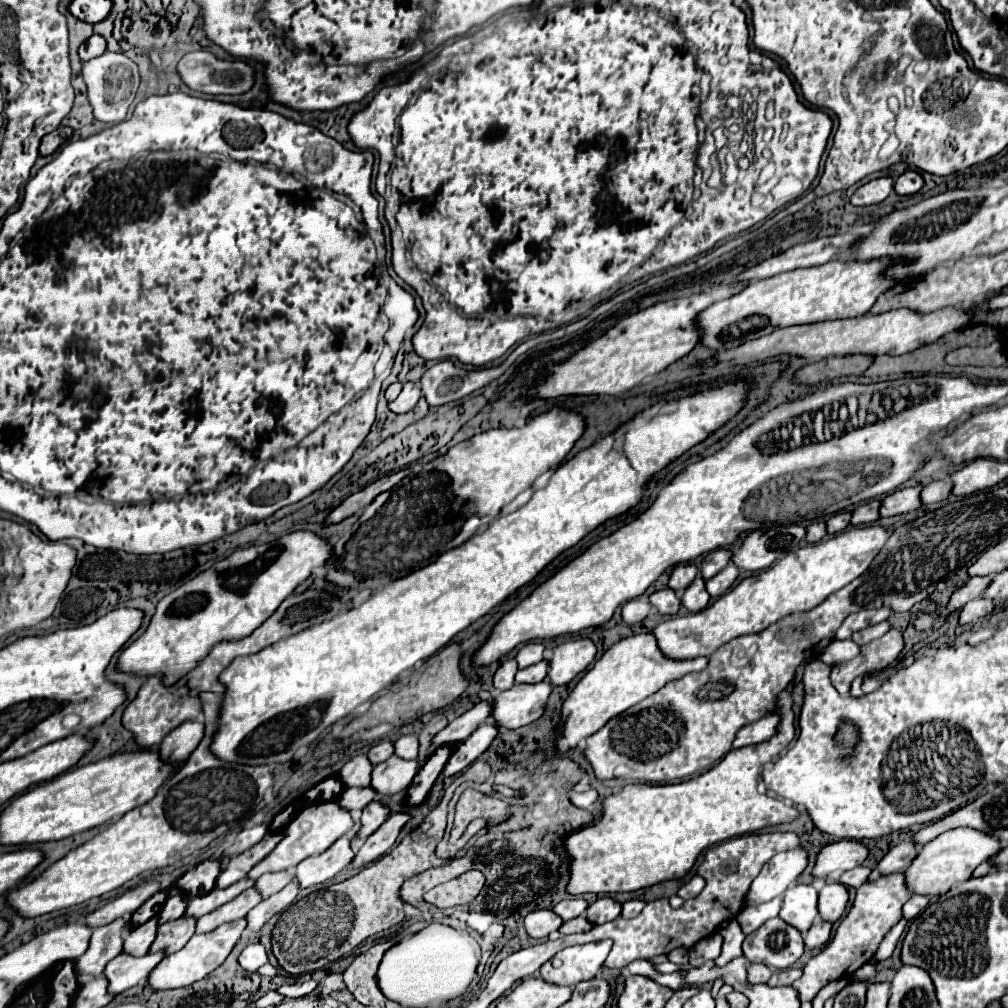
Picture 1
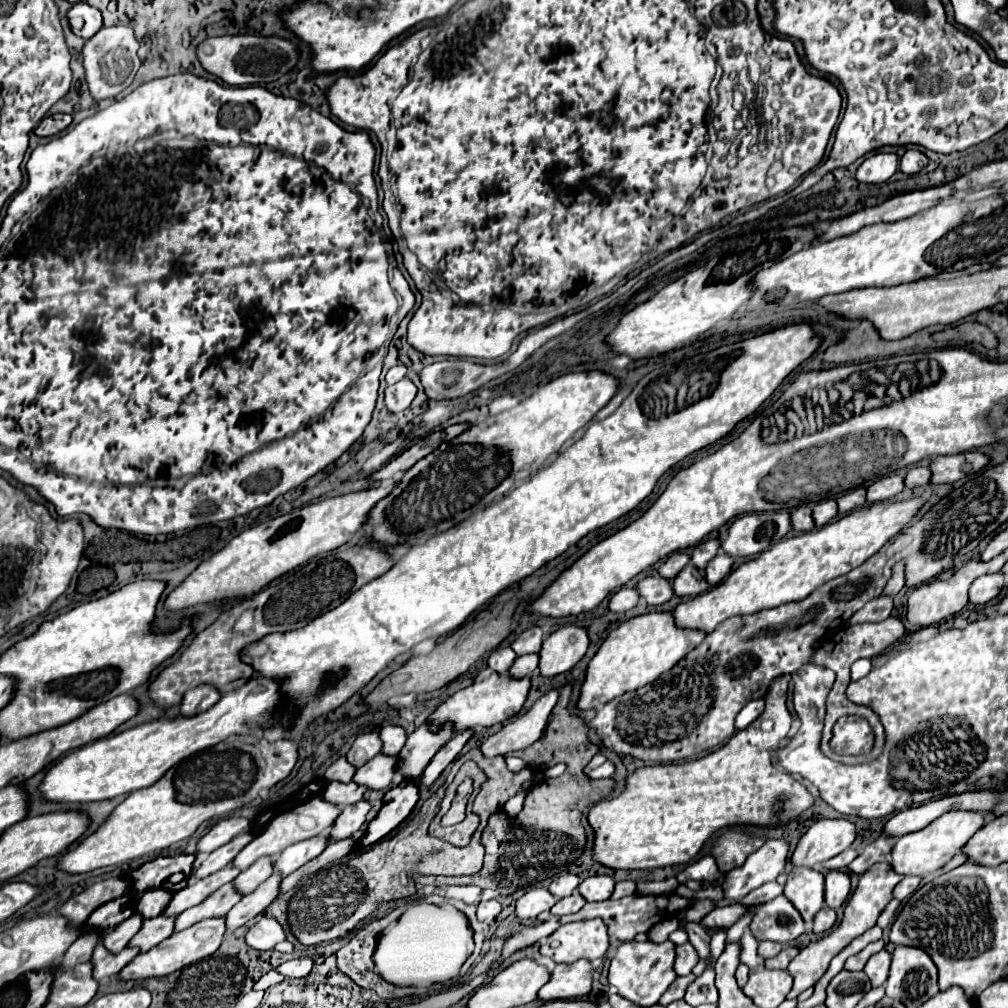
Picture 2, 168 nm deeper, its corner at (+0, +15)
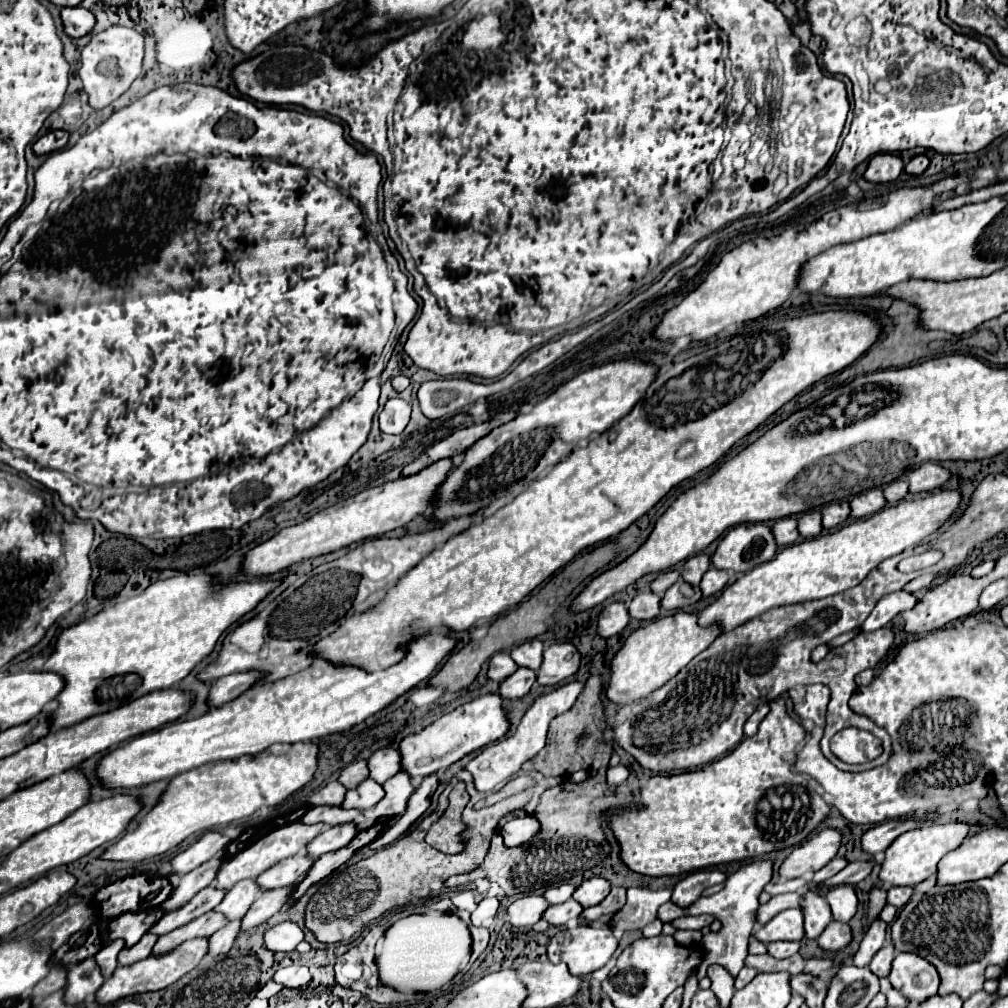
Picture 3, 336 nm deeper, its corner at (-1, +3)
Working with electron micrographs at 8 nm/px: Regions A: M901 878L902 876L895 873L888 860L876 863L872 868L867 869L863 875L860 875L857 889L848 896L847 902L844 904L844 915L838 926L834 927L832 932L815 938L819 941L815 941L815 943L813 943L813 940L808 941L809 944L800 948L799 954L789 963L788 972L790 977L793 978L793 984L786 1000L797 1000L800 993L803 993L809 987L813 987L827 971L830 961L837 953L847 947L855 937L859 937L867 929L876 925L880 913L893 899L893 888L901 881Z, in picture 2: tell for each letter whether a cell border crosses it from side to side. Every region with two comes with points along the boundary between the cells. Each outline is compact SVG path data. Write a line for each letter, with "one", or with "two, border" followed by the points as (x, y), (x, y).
A: one

